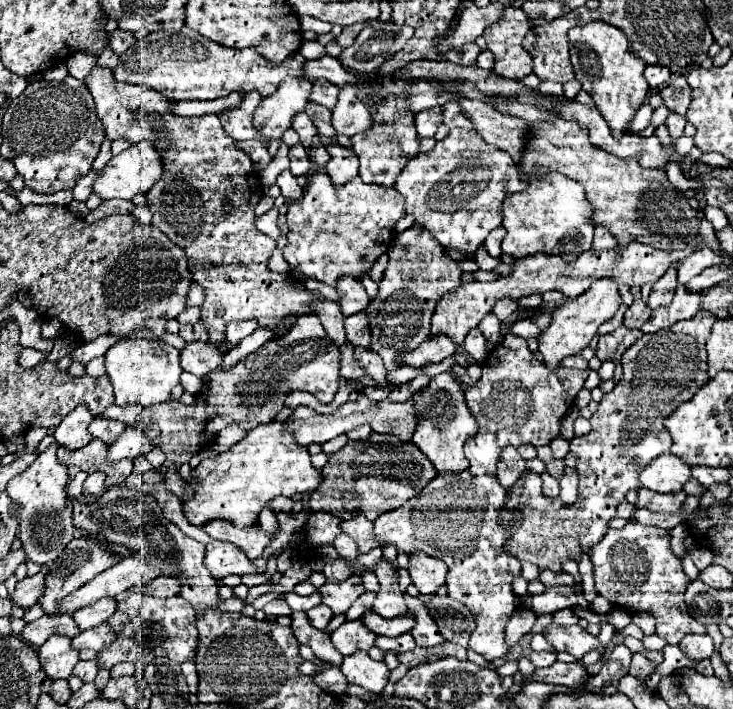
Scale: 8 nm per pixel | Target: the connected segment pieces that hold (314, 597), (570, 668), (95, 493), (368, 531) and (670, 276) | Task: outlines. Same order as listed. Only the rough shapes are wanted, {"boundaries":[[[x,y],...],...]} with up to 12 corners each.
{"boundaries":[[[318,591],[310,597],[300,597],[296,593],[284,593],[292,611],[308,611],[320,603]],[[578,663],[536,669],[532,679],[578,687],[590,673]],[[90,473],[84,481],[84,493],[90,495],[90,503],[98,499],[104,487],[102,473]],[[364,515],[342,521],[340,529],[358,543],[360,553],[376,547],[372,521]],[[678,263],[654,283],[648,305],[652,309],[672,303]]]}

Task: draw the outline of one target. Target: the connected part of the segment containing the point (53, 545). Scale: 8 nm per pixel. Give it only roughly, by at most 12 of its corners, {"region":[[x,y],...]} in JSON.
{"region":[[58,443],[6,493],[22,507],[28,561],[52,563],[74,539]]}

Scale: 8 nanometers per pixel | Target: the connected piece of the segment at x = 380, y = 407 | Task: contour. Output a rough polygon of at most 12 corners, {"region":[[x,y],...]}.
{"region":[[360,395],[334,413],[296,407],[288,429],[300,445],[322,443],[368,423],[408,441],[412,401]]}

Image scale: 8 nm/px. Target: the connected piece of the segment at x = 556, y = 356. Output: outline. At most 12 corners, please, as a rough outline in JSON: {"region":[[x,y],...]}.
{"region":[[614,279],[554,309],[540,335],[550,369],[580,353],[622,297]]}

